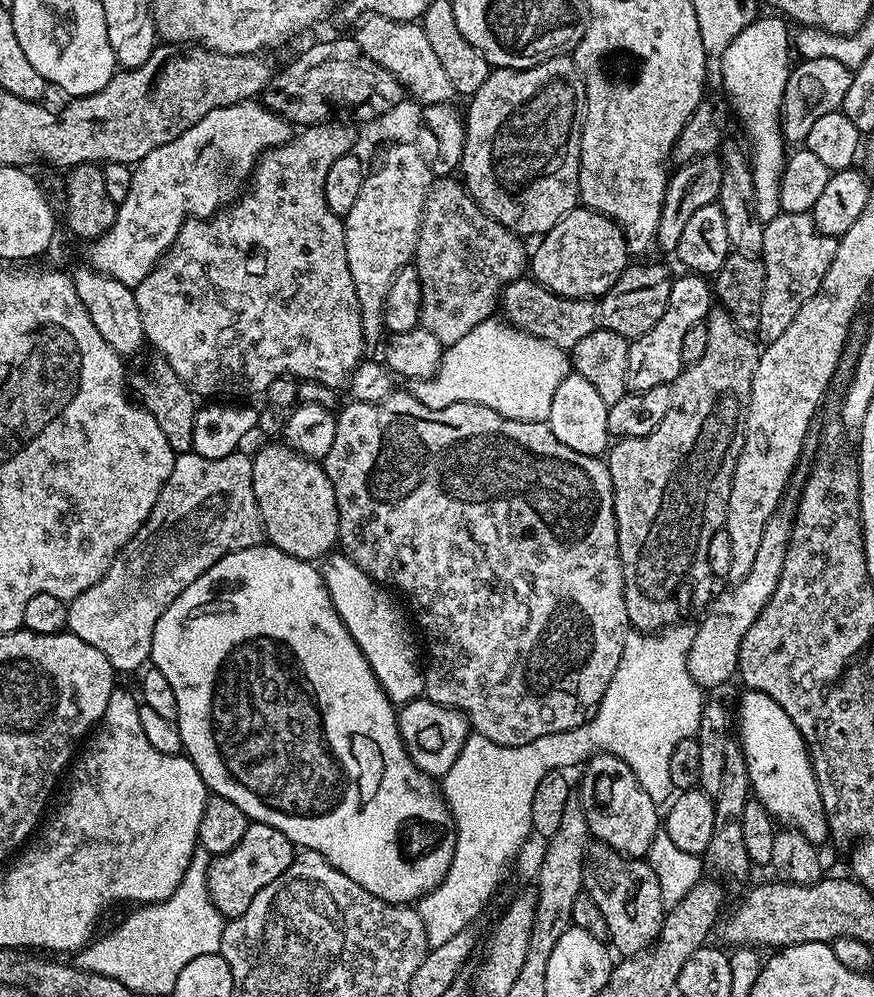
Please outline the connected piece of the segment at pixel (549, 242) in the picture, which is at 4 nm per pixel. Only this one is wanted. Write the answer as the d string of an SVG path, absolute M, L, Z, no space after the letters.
M573 208L551 225L543 236L540 252L533 251L530 256L530 276L556 296L575 300L603 297L630 261L624 231L609 216L592 208Z

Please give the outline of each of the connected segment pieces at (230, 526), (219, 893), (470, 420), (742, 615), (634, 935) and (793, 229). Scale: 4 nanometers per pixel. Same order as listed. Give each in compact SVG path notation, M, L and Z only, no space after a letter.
M191 450L179 453L170 470L170 478L156 500L156 505L136 536L112 561L112 566L97 584L78 594L68 604L67 631L74 633L82 642L90 642L94 650L102 650L117 673L132 672L152 655L152 631L162 614L214 562L226 554L237 552L261 543L264 525L260 523L258 502L254 498L252 481L252 456L237 450L226 458L202 458Z
M249 823L246 834L224 856L217 856L208 865L208 895L225 918L242 915L254 902L254 894L278 878L294 859L294 845L274 826Z
M399 390L393 391L388 399L378 401L376 404L349 403L344 409L342 409L343 407L339 409L336 416L336 436L333 438L333 445L330 446L329 452L322 459L323 470L334 486L334 498L338 506L339 547L342 549L343 555L352 559L367 576L371 576L373 580L395 590L397 593L400 591L408 599L408 604L412 607L413 614L416 615L417 625L415 624L415 627L418 632L418 627L420 627L421 633L419 632L419 635L422 640L422 635L424 635L424 640L428 643L423 695L436 704L465 713L471 727L490 742L505 743L502 738L504 724L508 724L508 728L512 728L512 724L516 724L516 720L520 720L520 712L524 712L524 704L528 704L528 696L536 696L536 692L532 692L532 688L544 688L544 684L552 684L552 680L556 680L556 676L560 676L560 672L568 672L568 668L572 668L572 664L576 664L576 660L580 660L580 656L584 656L584 652L588 652L588 620L584 620L585 606L625 607L626 569L620 560L620 539L618 538L618 529L616 529L615 513L616 491L612 489L612 475L608 472L608 465L603 459L578 454L574 450L570 450L570 446L562 446L562 442L558 442L558 438L554 438L552 429L548 427L547 423L539 420L506 418L502 414L498 414L498 410L490 410L490 406L458 402L454 406L431 408L430 406L422 406L422 402L418 402L418 398L414 398L407 391L399 392Z
M797 463L793 467L795 470L790 478L788 488L783 489L778 507L769 516L767 524L762 529L758 552L755 554L750 574L744 576L734 586L736 587L734 590L720 593L710 606L712 613L724 615L724 624L728 627L728 632L720 632L720 628L716 624L697 625L698 647L693 646L688 651L687 670L701 689L709 690L708 688L720 686L733 673L737 673L743 633L748 632L750 626L757 620L776 592L781 572L785 569L785 552L788 549L789 538L796 522L796 514L799 512L804 484L812 472L812 469L804 463Z
M607 846L593 847L586 872L586 892L592 903L598 906L603 925L608 926L613 949L639 950L657 943L664 924L666 903L655 870L648 862L621 856Z
M795 211L773 218L773 226L784 229L773 236L771 233L765 239L762 249L766 282L758 321L760 320L761 334L768 336L769 341L782 338L782 334L786 334L786 328L794 323L805 302L820 291L820 284L836 253L837 241L833 237L824 236L807 211Z

